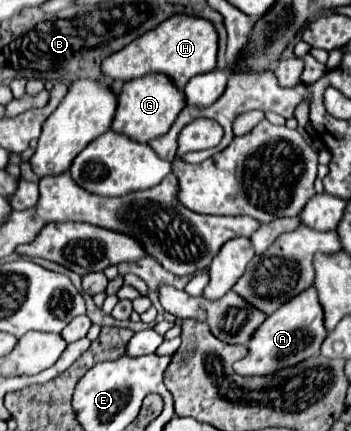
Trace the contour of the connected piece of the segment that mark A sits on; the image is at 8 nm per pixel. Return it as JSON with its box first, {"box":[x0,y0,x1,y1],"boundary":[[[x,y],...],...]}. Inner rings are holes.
{"box":[234,287,326,377],"boundary":[[[308,287],[298,295],[298,299],[290,299],[286,307],[280,307],[270,319],[266,319],[250,337],[248,343],[248,355],[240,361],[234,363],[234,371],[244,377],[254,377],[254,375],[270,375],[274,371],[298,365],[300,361],[318,355],[322,339],[326,339],[326,329],[324,329],[324,315],[322,307],[316,299],[314,287]]]}

